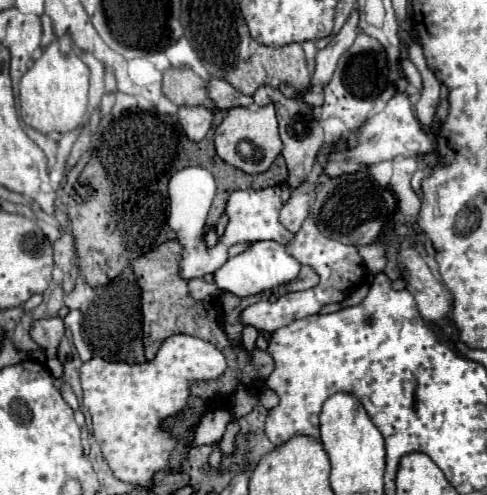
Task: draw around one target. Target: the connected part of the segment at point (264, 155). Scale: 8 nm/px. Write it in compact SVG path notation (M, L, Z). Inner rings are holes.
M274 105L246 109L246 107L234 107L228 111L224 121L218 125L214 135L216 153L222 161L228 165L234 165L236 169L244 173L264 173L270 169L274 159L282 151L282 141L278 137L278 123L276 123L276 111Z

